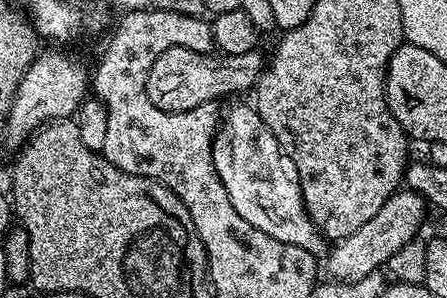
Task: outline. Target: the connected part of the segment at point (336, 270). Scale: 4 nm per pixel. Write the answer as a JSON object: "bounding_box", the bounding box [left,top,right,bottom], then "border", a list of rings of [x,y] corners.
{"bounding_box":[326,188,426,282],"border":[[[404,188],[391,194],[386,204],[382,204],[382,208],[378,208],[375,216],[370,216],[370,220],[366,220],[366,224],[362,224],[358,232],[350,232],[350,236],[339,239],[329,249],[326,255],[329,272],[327,275],[335,281],[357,282],[370,272],[387,267],[390,256],[394,256],[394,252],[402,248],[402,244],[406,244],[421,233],[424,208],[426,208],[425,198],[415,190]]]}

